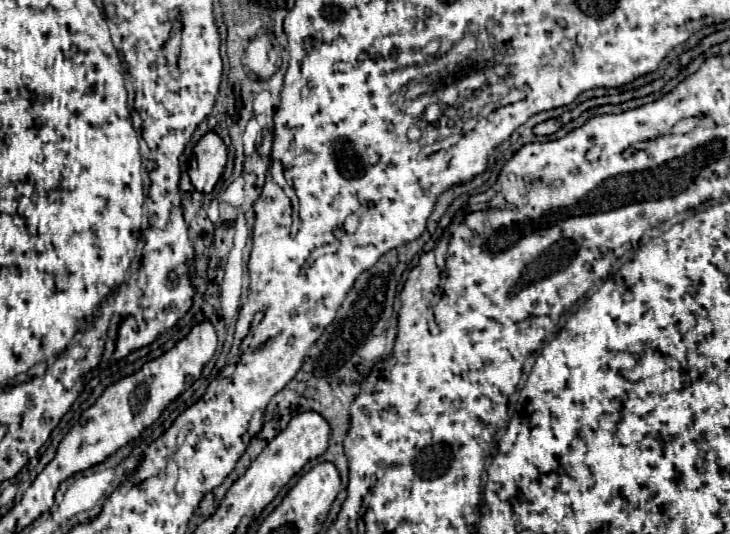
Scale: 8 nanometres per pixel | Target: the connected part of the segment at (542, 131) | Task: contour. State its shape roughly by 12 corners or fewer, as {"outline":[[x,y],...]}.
{"outline":[[548,119],[534,127],[536,135],[552,135],[562,127],[560,119]]}

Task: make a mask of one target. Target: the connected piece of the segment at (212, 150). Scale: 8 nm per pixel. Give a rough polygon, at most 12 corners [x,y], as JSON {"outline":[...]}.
{"outline":[[208,131],[196,145],[192,185],[210,193],[226,165],[226,145]]}

